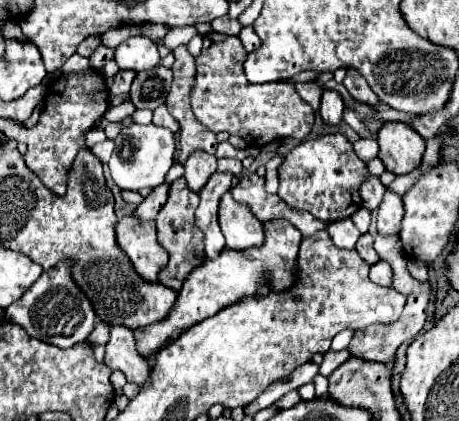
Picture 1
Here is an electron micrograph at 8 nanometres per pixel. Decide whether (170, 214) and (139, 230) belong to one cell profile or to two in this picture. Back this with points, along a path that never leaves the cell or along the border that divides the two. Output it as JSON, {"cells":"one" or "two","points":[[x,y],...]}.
{"cells":"two","points":[[154,220],[156,223],[157,241],[163,247],[164,252],[168,253],[168,263],[164,264],[163,268],[160,268],[158,282]]}

